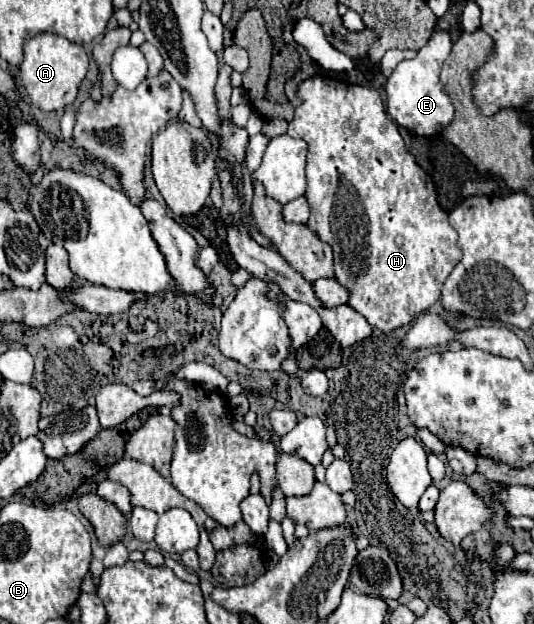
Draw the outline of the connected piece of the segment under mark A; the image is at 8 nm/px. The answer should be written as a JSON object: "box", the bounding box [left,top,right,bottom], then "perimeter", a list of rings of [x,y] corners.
{"box":[19,33,87,111],"perimeter":[[[39,33],[33,39],[27,39],[25,59],[19,65],[19,77],[25,87],[29,101],[41,111],[59,111],[75,101],[79,85],[87,73],[87,55],[81,45],[71,43],[69,39],[53,33]]]}

